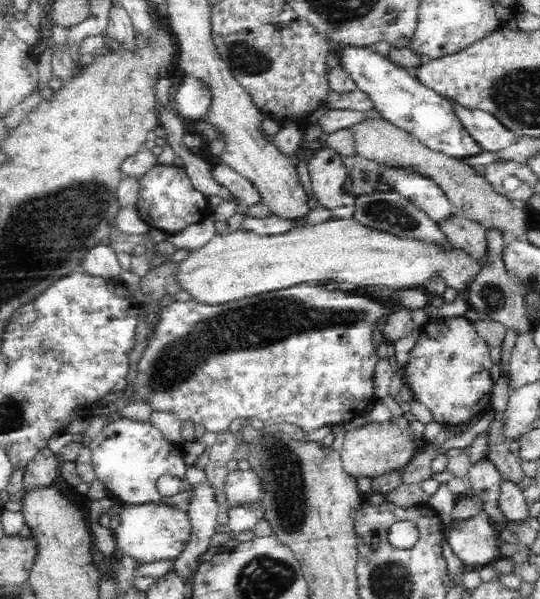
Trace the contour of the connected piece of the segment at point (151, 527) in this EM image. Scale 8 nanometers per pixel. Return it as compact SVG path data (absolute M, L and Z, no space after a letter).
M143 502L122 507L114 537L119 555L133 556L141 563L177 558L187 546L191 533L188 510L167 502Z

